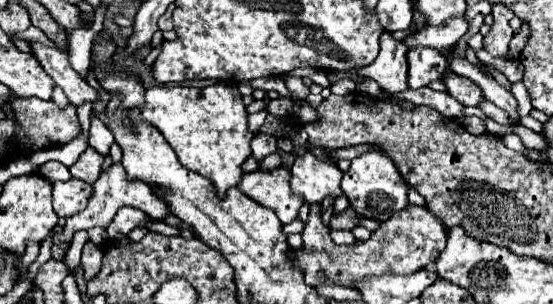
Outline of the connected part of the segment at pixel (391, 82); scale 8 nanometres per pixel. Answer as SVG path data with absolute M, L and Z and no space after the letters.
M384 31L380 37L380 53L374 63L366 65L362 71L352 69L352 73L360 73L368 79L374 79L382 89L388 93L400 93L408 89L406 83L406 73L408 73L408 63L406 63L406 53L408 47L404 41L396 41L392 33Z

